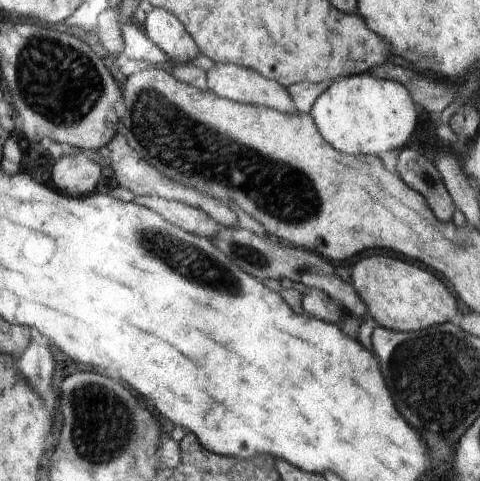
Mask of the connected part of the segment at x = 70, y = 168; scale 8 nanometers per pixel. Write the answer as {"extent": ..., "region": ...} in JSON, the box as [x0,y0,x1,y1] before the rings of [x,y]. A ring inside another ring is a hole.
{"extent":[51,153,101,197],"region":[[[82,153],[61,156],[54,164],[51,179],[70,197],[90,194],[100,180],[101,168]]]}

